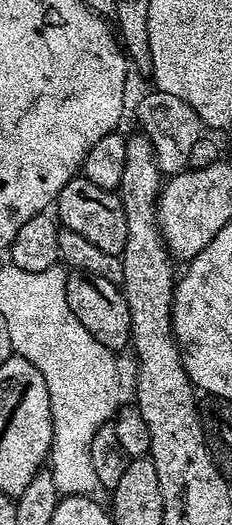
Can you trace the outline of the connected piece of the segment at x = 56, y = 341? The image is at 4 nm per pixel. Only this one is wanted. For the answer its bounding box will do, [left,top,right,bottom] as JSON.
[27,266,120,496]

